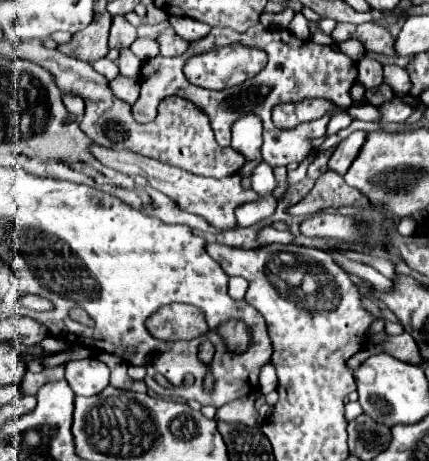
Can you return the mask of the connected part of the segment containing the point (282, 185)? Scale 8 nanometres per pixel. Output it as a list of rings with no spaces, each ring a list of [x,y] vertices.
[[[276,167],[274,177],[276,177],[274,197],[282,197],[288,191],[288,171],[286,171],[286,167]]]

